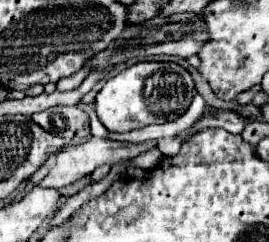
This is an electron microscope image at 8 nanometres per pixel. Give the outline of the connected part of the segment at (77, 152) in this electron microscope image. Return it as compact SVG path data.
M89 138L87 142L83 142L79 146L57 152L55 164L49 170L49 174L41 180L41 186L45 186L45 188L63 188L67 184L77 182L85 174L91 174L95 168L99 168L103 164L113 166L121 160L131 160L131 158L143 154L143 152L153 150L153 148L157 148L157 140L147 140L147 142L141 142L141 144L125 144L125 142L115 142L115 140L107 140L107 138Z

